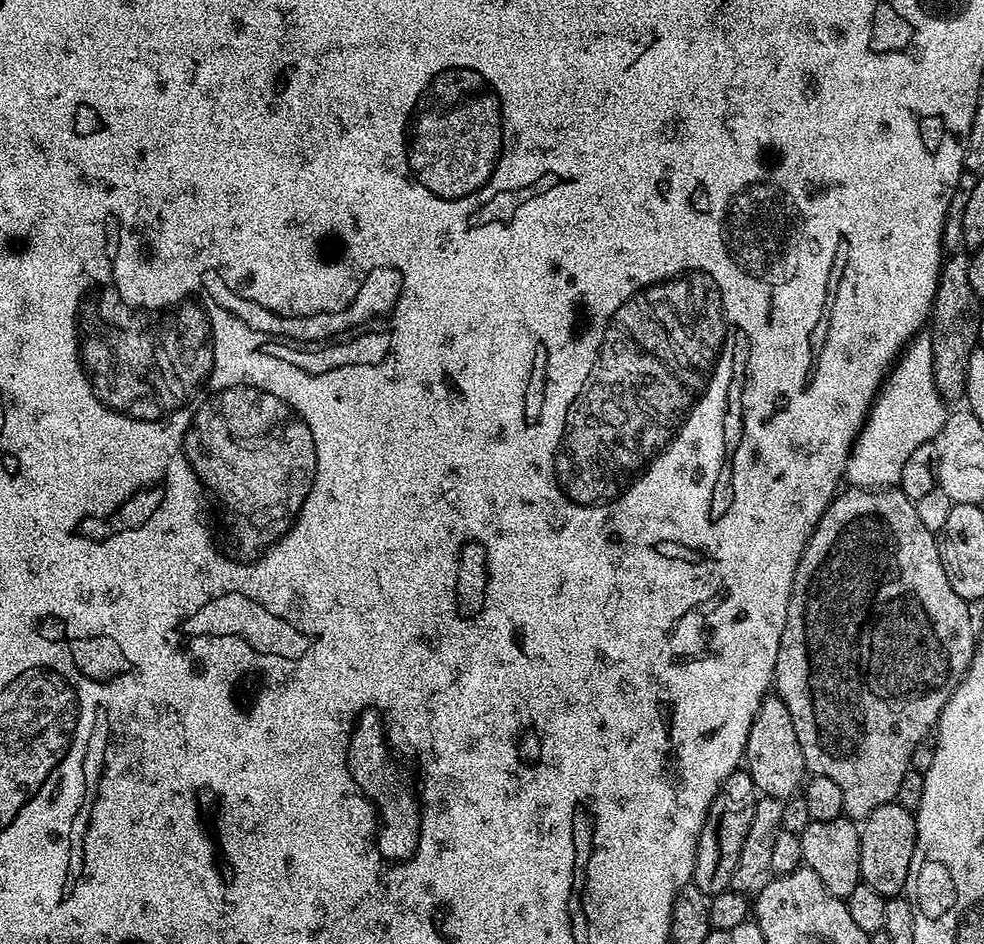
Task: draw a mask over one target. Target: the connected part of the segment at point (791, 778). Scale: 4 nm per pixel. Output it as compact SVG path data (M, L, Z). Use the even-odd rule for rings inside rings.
M765 698L760 703L758 714L750 726L744 760L757 793L783 802L801 791L806 780L804 755L798 734L794 734L794 722L790 718L790 710L786 710L786 702L778 698Z

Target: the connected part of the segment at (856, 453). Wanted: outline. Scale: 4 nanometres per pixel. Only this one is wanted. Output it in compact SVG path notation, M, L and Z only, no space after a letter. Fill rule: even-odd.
M928 334L916 336L900 354L894 367L880 386L864 429L856 437L852 454L848 457L846 480L857 488L891 488L899 485L902 466L918 446L935 441L949 416L946 401L940 396L934 382L934 362L931 356L931 338Z

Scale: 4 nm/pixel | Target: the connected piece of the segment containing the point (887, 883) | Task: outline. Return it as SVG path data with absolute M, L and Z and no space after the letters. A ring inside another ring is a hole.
M895 802L878 806L874 814L862 821L860 828L860 878L866 886L874 886L883 896L899 896L904 892L910 874L910 858L916 845L916 817Z

